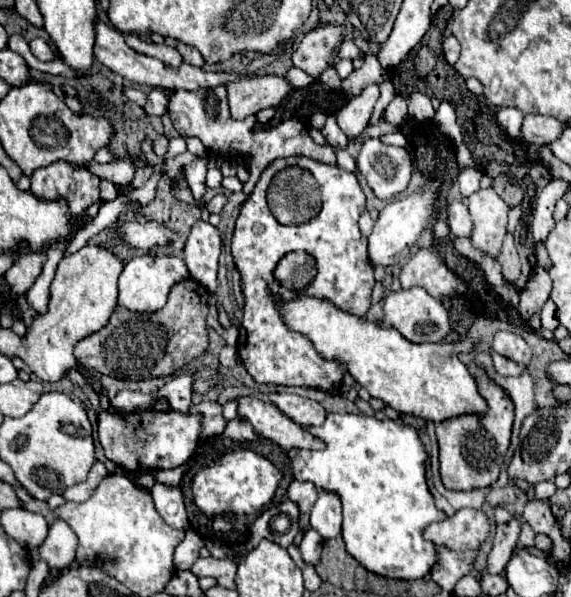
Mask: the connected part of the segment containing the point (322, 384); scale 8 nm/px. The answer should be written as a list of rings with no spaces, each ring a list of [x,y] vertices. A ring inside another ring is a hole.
[[[282,158],[282,160],[274,160],[260,176],[254,192],[248,196],[248,200],[242,204],[238,220],[236,220],[236,228],[232,234],[232,256],[236,262],[236,268],[242,274],[242,286],[244,286],[244,298],[246,298],[246,306],[244,306],[244,320],[240,324],[240,338],[238,338],[238,354],[240,360],[244,364],[244,368],[248,370],[248,374],[260,382],[260,384],[278,384],[278,386],[306,386],[306,388],[316,388],[316,390],[324,390],[324,392],[338,392],[340,384],[342,384],[342,376],[344,376],[344,368],[336,362],[336,360],[324,360],[318,356],[318,352],[314,350],[312,342],[286,328],[286,324],[280,318],[280,312],[276,310],[274,304],[274,296],[282,298],[295,298],[297,293],[291,293],[284,288],[276,278],[274,278],[274,268],[276,264],[288,254],[288,252],[302,252],[308,254],[316,260],[316,276],[312,280],[312,284],[308,286],[308,294],[316,296],[316,298],[324,298],[334,302],[336,306],[340,306],[342,310],[356,314],[356,316],[364,316],[366,310],[370,308],[370,296],[372,296],[372,288],[374,288],[374,270],[370,264],[370,256],[368,256],[368,248],[366,248],[366,238],[360,234],[358,230],[358,218],[360,214],[366,210],[366,196],[358,184],[358,178],[354,172],[346,172],[340,166],[328,166],[310,158],[292,158],[294,162],[290,162],[290,158]],[[290,166],[298,166],[298,168],[310,168],[310,172],[314,172],[314,178],[318,180],[318,184],[322,184],[322,212],[318,212],[318,216],[314,216],[314,220],[310,220],[310,224],[290,224],[290,228],[286,228],[284,224],[278,224],[278,220],[274,220],[274,216],[270,216],[270,208],[266,204],[266,188],[270,186],[270,176],[274,176],[274,172],[278,172],[278,168],[290,168]]]

